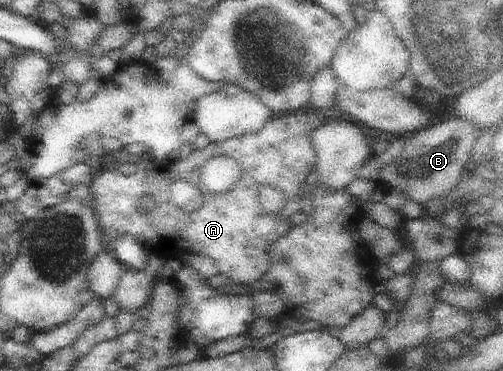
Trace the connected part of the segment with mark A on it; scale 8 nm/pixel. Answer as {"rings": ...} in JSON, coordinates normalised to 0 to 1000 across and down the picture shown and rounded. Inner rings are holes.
{"rings":[[[616,280],[590,302],[555,307],[541,313],[537,323],[509,358],[487,361],[479,369],[461,369],[437,383],[417,380],[406,399],[382,399],[374,420],[358,431],[354,426],[340,431],[310,431],[300,415],[282,418],[268,437],[270,458],[264,469],[243,472],[233,461],[227,445],[205,447],[203,464],[187,469],[175,496],[185,523],[185,571],[195,598],[195,615],[203,625],[203,652],[207,666],[223,679],[225,652],[235,639],[247,639],[256,631],[274,644],[284,663],[290,685],[306,682],[316,693],[354,695],[358,685],[392,682],[421,695],[429,712],[431,733],[451,744],[465,763],[497,765],[519,752],[535,720],[533,671],[535,663],[559,636],[565,636],[579,612],[573,585],[598,561],[592,507],[608,485],[616,485],[624,472],[628,437],[628,412],[618,391],[616,364],[620,350],[628,348],[646,326],[652,305],[634,294],[624,294]],[[433,418],[461,423],[479,453],[477,474],[449,518],[433,523],[414,523],[406,518],[406,542],[402,561],[388,569],[368,569],[354,561],[342,539],[336,501],[342,488],[356,480],[374,482],[382,496],[402,507],[402,491],[396,469],[400,453],[412,431]],[[523,496],[537,496],[545,507],[557,507],[565,518],[569,544],[557,571],[529,577],[517,550],[513,550],[513,507]],[[282,526],[302,526],[312,544],[312,558],[302,571],[288,574],[272,558],[272,539]]]}

